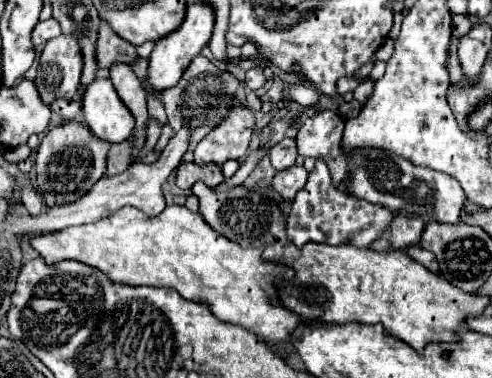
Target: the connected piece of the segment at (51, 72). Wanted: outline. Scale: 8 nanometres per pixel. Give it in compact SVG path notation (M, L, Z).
M62 34L44 44L34 84L46 102L54 98L72 100L80 88L80 72L82 48L70 34Z

